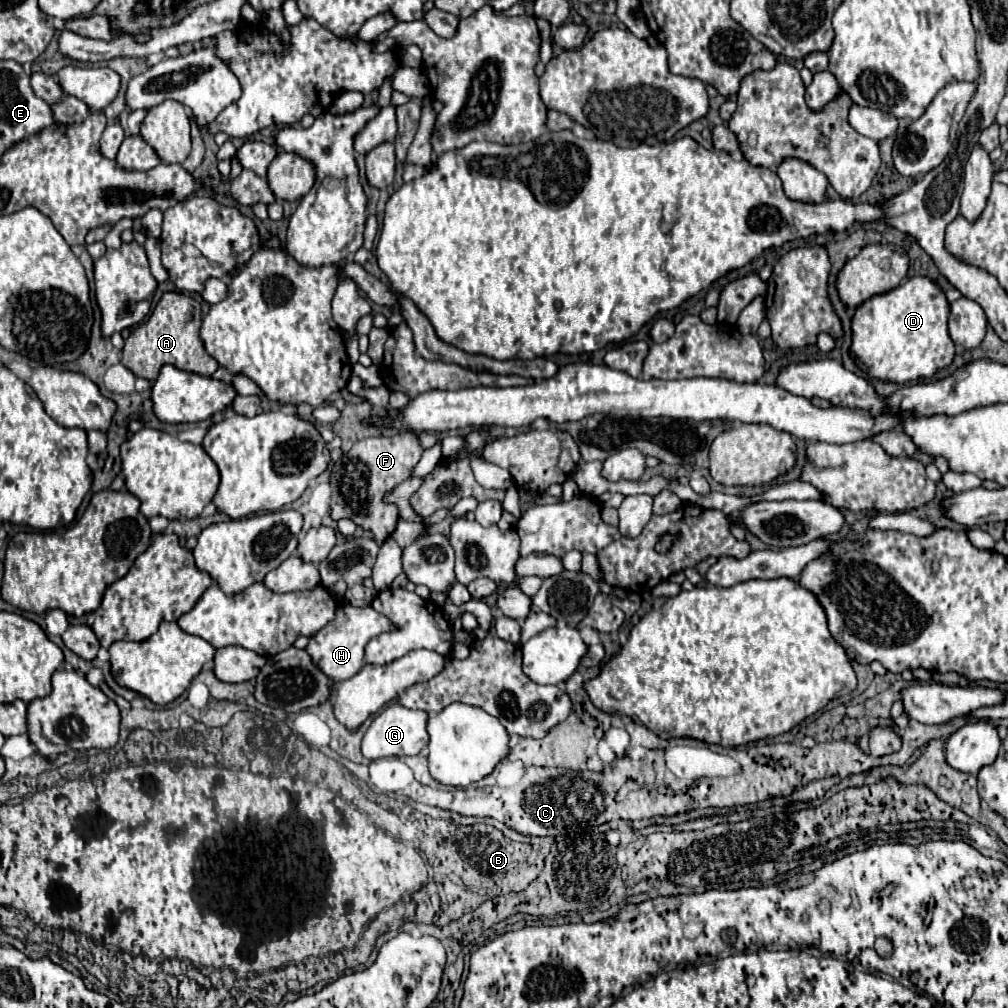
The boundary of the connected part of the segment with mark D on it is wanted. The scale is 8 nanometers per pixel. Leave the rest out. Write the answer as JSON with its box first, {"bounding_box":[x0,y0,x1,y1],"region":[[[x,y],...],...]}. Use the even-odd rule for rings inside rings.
{"bounding_box":[851,276,955,384],"region":[[[913,276],[905,284],[897,286],[887,294],[877,294],[863,302],[853,316],[851,322],[851,354],[867,368],[871,378],[895,384],[915,382],[919,378],[931,378],[939,370],[947,368],[953,362],[955,346],[947,332],[947,318],[949,318],[949,302],[943,290],[925,276]]]}

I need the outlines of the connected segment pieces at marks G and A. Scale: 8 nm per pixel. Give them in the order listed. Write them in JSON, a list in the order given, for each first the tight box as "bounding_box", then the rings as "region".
[{"bounding_box":[361,704,427,760],"region":[[[391,704],[387,706],[367,728],[361,744],[361,752],[367,760],[377,760],[385,756],[413,756],[419,754],[427,746],[427,714],[423,710],[409,710],[403,708],[401,704]]]},{"bounding_box":[121,292,219,382],"region":[[[167,292],[159,300],[151,318],[145,324],[137,326],[131,332],[131,336],[125,340],[121,364],[125,368],[129,368],[135,376],[151,380],[151,382],[157,380],[157,374],[159,374],[161,366],[165,366],[165,364],[171,364],[179,370],[187,370],[193,374],[213,376],[213,372],[219,368],[219,364],[215,358],[211,358],[205,352],[205,346],[199,336],[199,328],[201,328],[201,310],[199,310],[197,302],[185,294]]]}]

